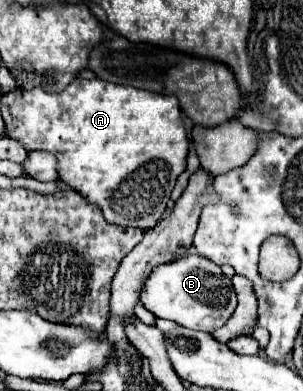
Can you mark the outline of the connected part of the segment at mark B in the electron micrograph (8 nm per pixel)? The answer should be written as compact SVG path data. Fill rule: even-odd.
M186 254L168 266L158 266L152 270L148 282L144 282L140 304L156 318L172 320L190 330L214 332L222 328L234 314L236 292L232 288L232 280L222 274L218 264L198 254Z

